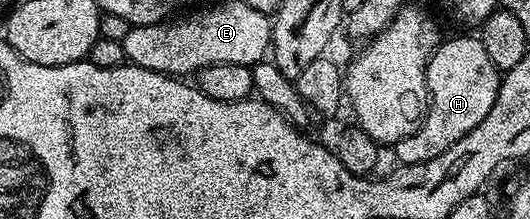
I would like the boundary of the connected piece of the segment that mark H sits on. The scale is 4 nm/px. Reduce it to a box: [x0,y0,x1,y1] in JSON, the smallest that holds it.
[394,35,502,164]

